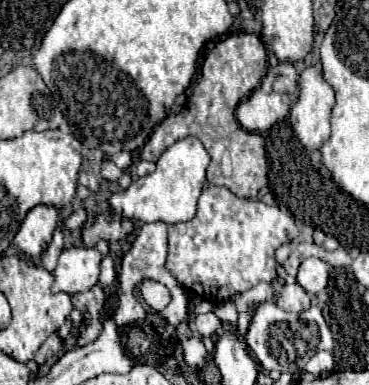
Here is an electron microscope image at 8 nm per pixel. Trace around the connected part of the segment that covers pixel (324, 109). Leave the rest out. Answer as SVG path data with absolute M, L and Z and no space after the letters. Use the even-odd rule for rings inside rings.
M310 63L302 73L298 81L300 93L296 103L290 109L290 123L292 129L296 131L300 143L306 149L320 149L322 143L330 137L330 113L334 107L334 91L328 85L328 81L322 77L322 69L318 63Z

